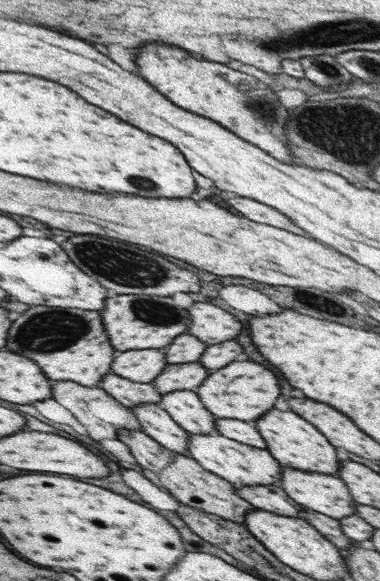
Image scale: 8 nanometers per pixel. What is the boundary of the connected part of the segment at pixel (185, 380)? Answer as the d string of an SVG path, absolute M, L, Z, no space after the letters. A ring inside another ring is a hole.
M180 363L180 365L166 365L166 369L154 379L154 387L161 394L182 389L196 389L206 377L206 369L200 363Z

